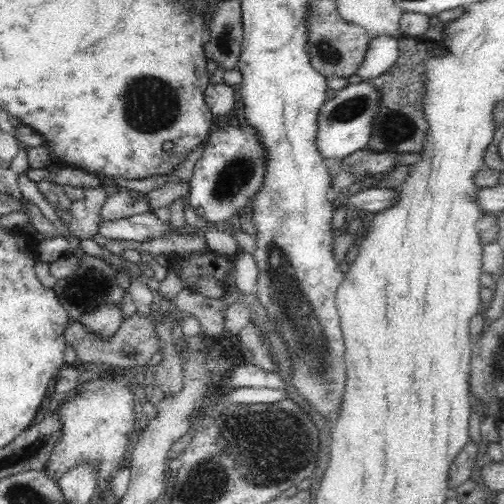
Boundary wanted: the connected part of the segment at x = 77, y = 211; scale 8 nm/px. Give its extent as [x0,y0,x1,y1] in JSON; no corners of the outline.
[67,186,107,239]

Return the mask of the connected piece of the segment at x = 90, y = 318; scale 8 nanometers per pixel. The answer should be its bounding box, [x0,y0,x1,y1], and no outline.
[79,302,124,336]

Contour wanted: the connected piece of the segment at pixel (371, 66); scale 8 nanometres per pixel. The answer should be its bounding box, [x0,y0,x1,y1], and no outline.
[357,36,399,81]

